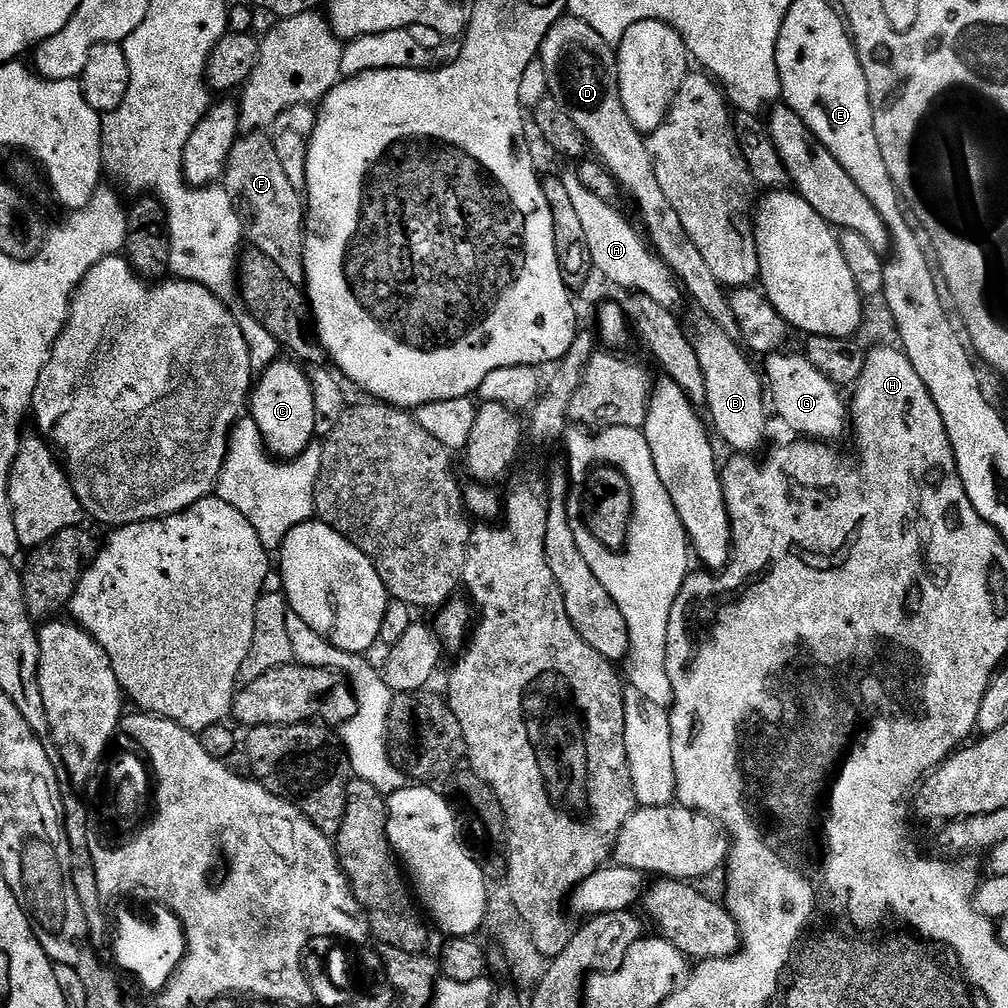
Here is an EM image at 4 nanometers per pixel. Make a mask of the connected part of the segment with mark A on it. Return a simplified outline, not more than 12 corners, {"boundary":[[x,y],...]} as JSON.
{"boundary":[[575,171],[566,194],[593,269],[679,309],[681,289],[623,211]]}

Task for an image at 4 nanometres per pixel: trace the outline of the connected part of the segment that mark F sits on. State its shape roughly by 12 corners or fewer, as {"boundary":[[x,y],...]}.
{"boundary":[[267,131],[241,135],[222,186],[251,247],[304,283],[301,189]]}

